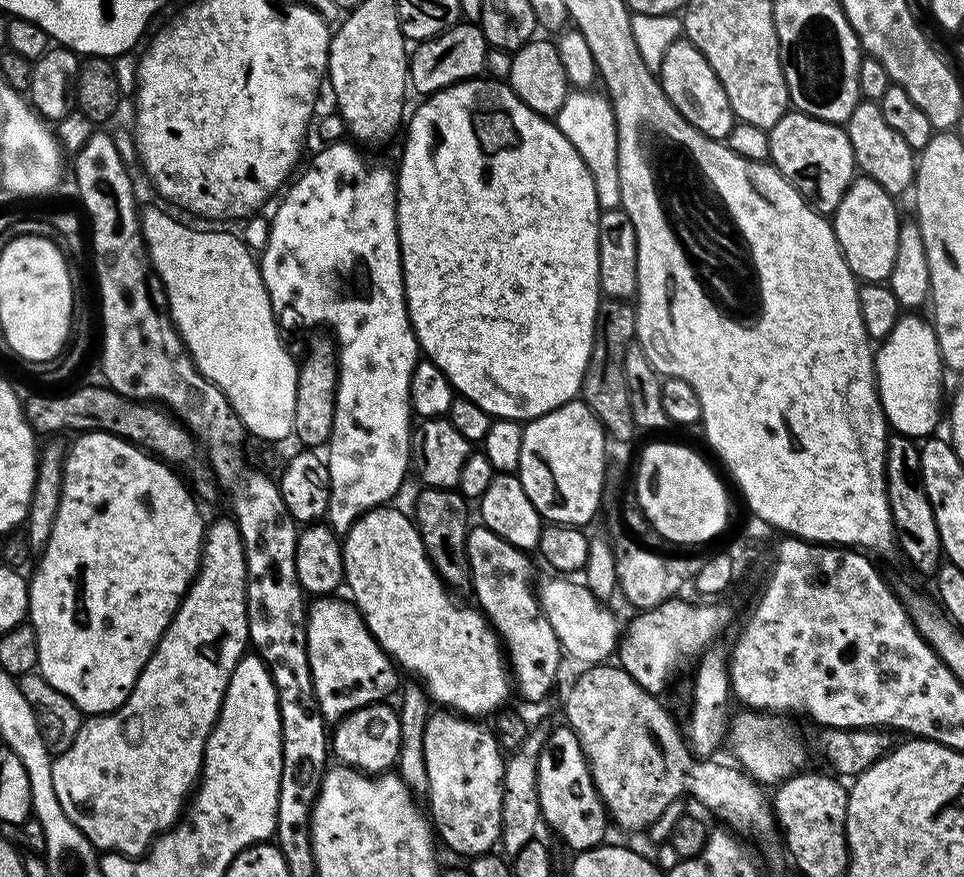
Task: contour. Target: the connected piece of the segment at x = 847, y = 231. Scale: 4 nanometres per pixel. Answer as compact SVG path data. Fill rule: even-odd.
M863 174L853 179L844 197L836 203L830 223L838 246L857 281L884 282L894 270L902 223L896 204L897 201L889 192L882 190L878 182Z

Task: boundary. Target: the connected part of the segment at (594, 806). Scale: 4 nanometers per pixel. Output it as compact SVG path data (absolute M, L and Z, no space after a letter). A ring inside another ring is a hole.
M569 726L553 727L545 742L537 764L537 798L543 823L547 827L549 824L577 853L587 852L605 839L610 816L595 788L579 738Z

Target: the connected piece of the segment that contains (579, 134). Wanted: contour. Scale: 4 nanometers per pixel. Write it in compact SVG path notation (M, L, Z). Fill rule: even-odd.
M582 92L571 93L562 108L554 117L559 132L578 150L579 156L586 162L595 182L601 209L613 211L621 205L620 168L617 166L617 130L616 121L598 120L592 109L582 105L587 96Z

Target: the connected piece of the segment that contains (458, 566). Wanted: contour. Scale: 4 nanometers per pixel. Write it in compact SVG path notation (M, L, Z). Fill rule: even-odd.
M425 487L416 500L414 518L423 538L424 549L432 567L451 589L467 588L473 583L473 573L467 552L467 540L470 529L468 502L459 491Z

